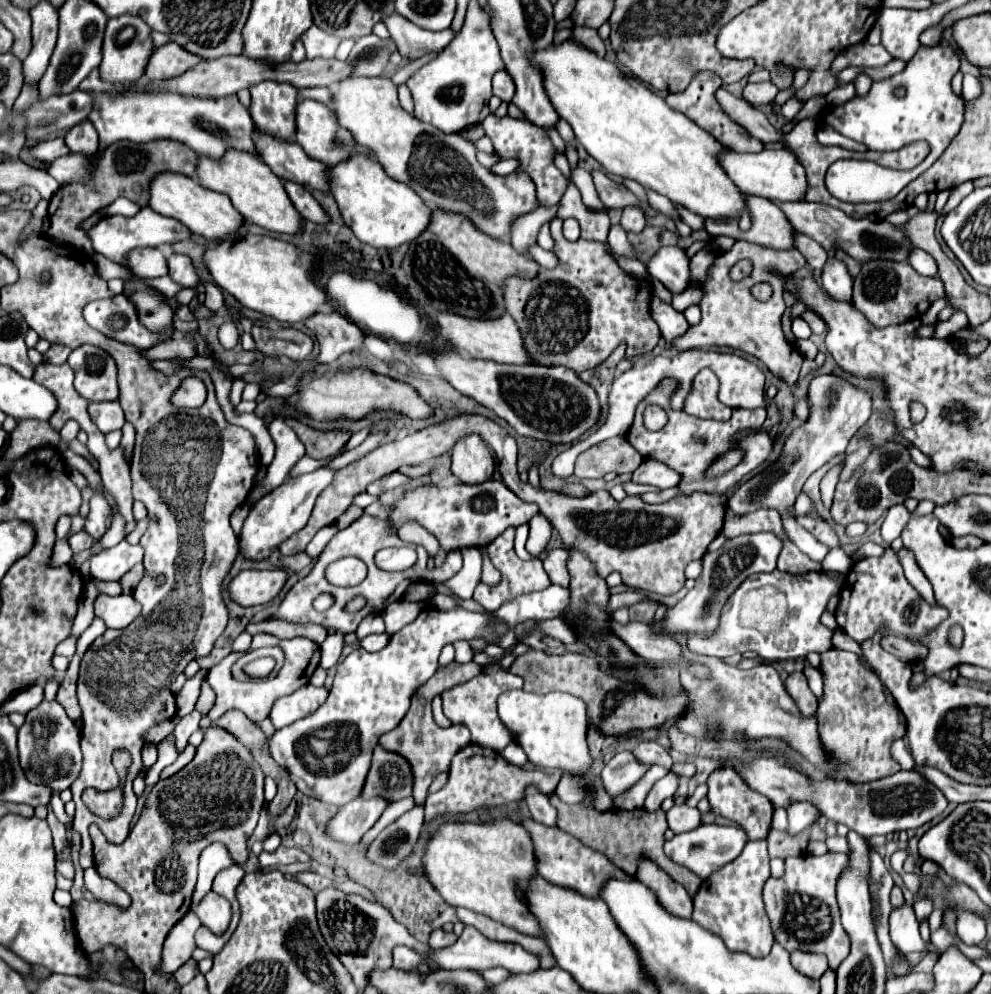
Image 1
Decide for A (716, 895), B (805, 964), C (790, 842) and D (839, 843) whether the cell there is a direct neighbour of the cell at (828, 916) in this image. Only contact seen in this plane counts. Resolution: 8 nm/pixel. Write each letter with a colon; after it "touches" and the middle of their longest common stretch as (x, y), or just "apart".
A: touches (766, 911)
B: touches (813, 952)
C: touches (795, 856)
D: touches (838, 851)

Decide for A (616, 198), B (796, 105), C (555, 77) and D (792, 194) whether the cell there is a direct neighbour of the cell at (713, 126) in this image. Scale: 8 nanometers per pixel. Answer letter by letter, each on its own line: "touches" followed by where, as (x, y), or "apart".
A: apart
B: apart
C: touches (695, 123)
D: touches (747, 152)

